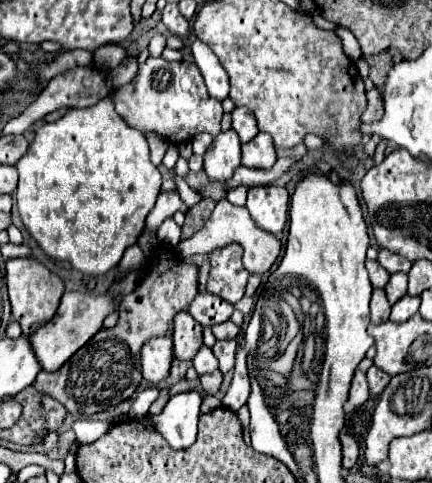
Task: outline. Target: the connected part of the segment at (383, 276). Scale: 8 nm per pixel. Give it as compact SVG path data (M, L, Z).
M365 260L365 268L369 272L369 280L371 280L373 288L385 288L385 284L389 280L389 272L379 262L373 262L373 260Z

